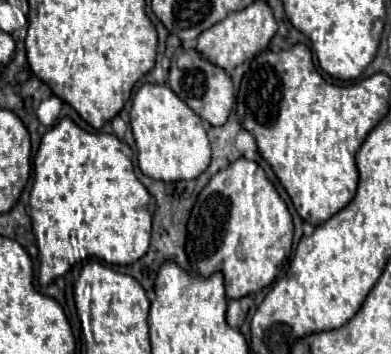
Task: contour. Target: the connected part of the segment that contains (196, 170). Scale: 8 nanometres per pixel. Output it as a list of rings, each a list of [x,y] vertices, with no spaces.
[[[144,84],[132,100],[130,126],[138,146],[138,166],[142,174],[162,180],[194,180],[210,164],[210,142],[202,120],[168,88],[160,84]]]

